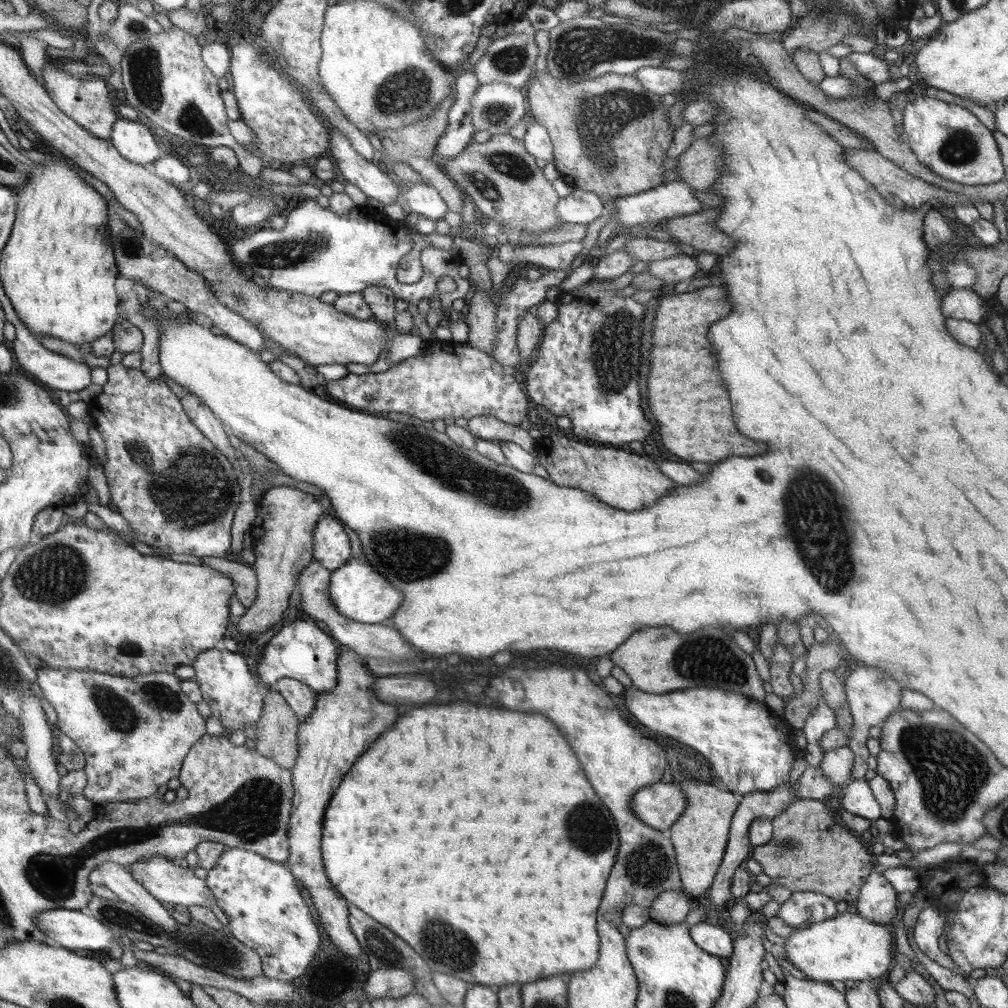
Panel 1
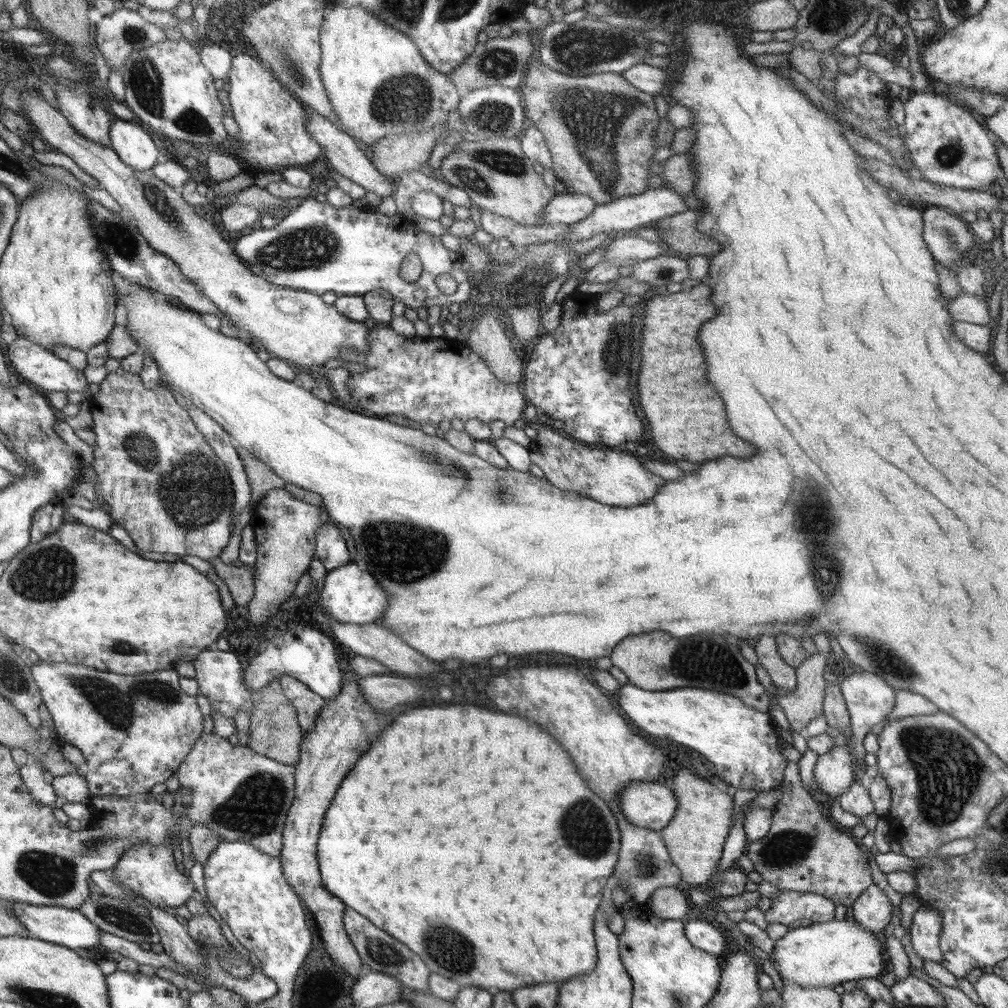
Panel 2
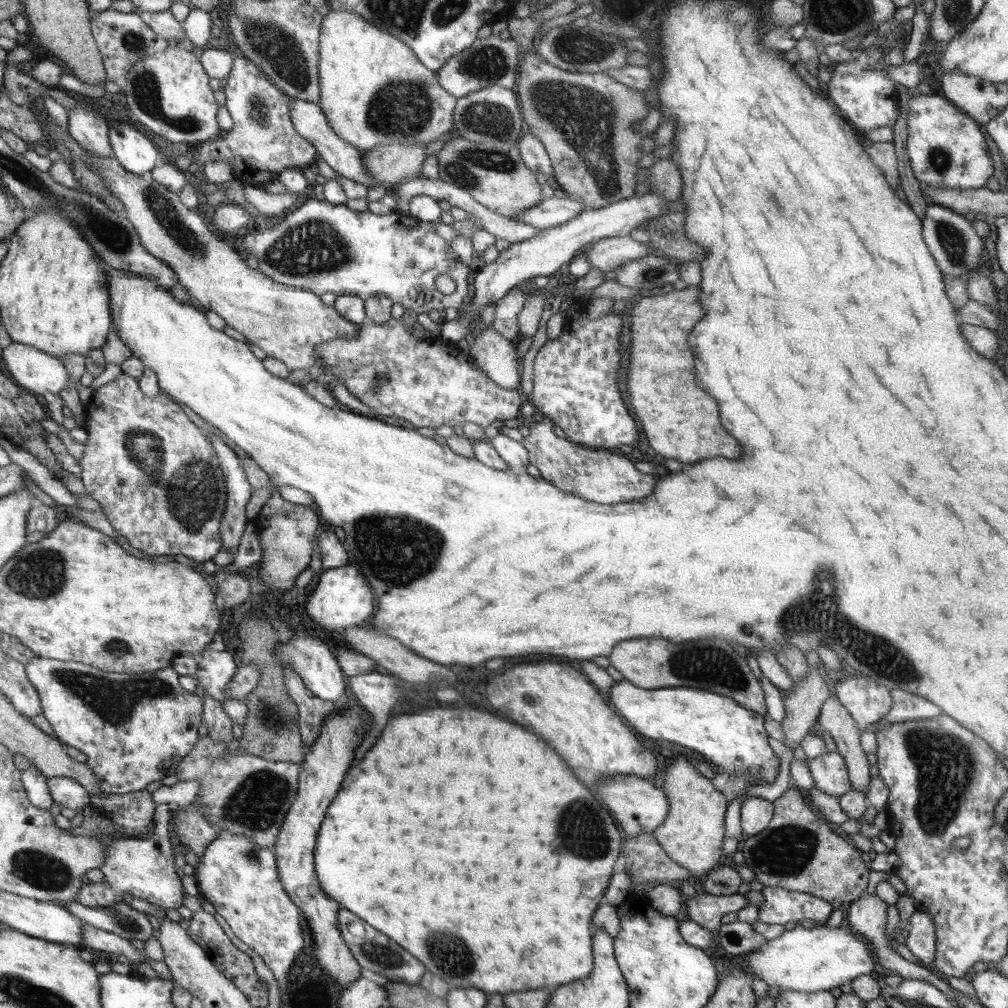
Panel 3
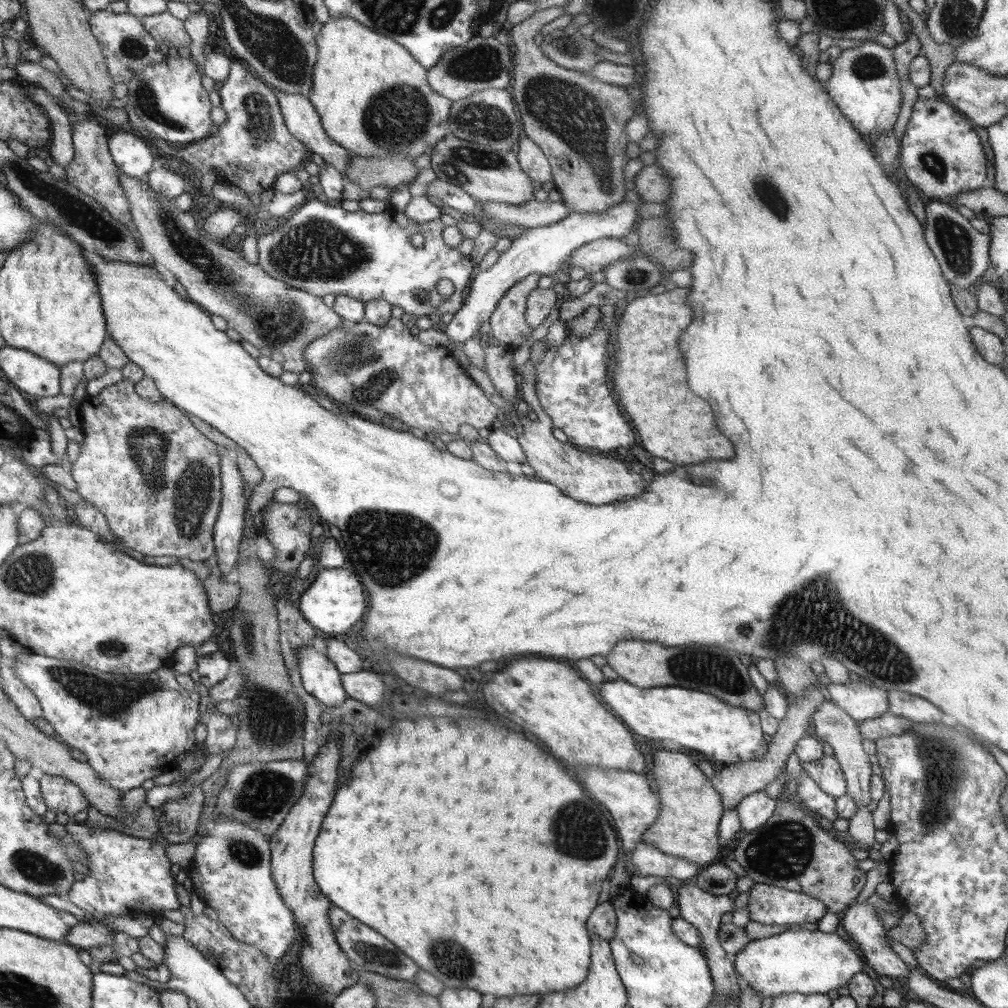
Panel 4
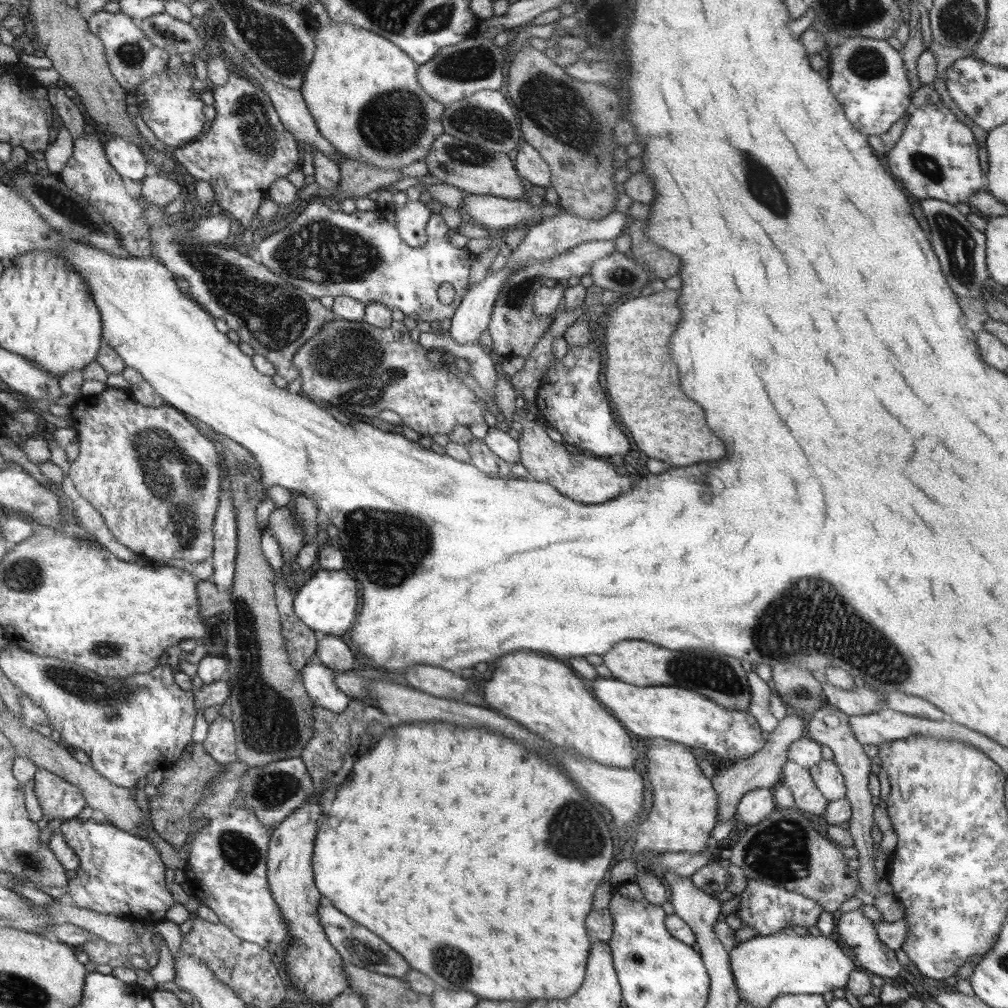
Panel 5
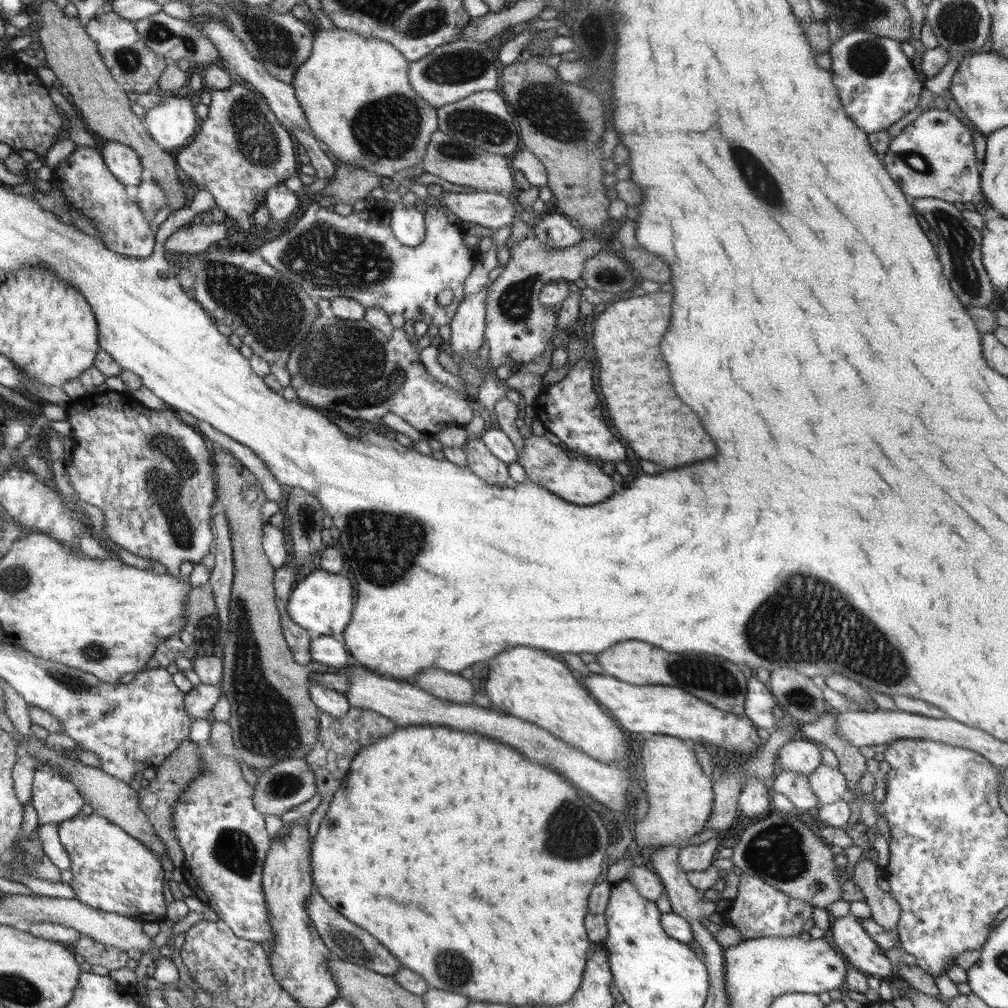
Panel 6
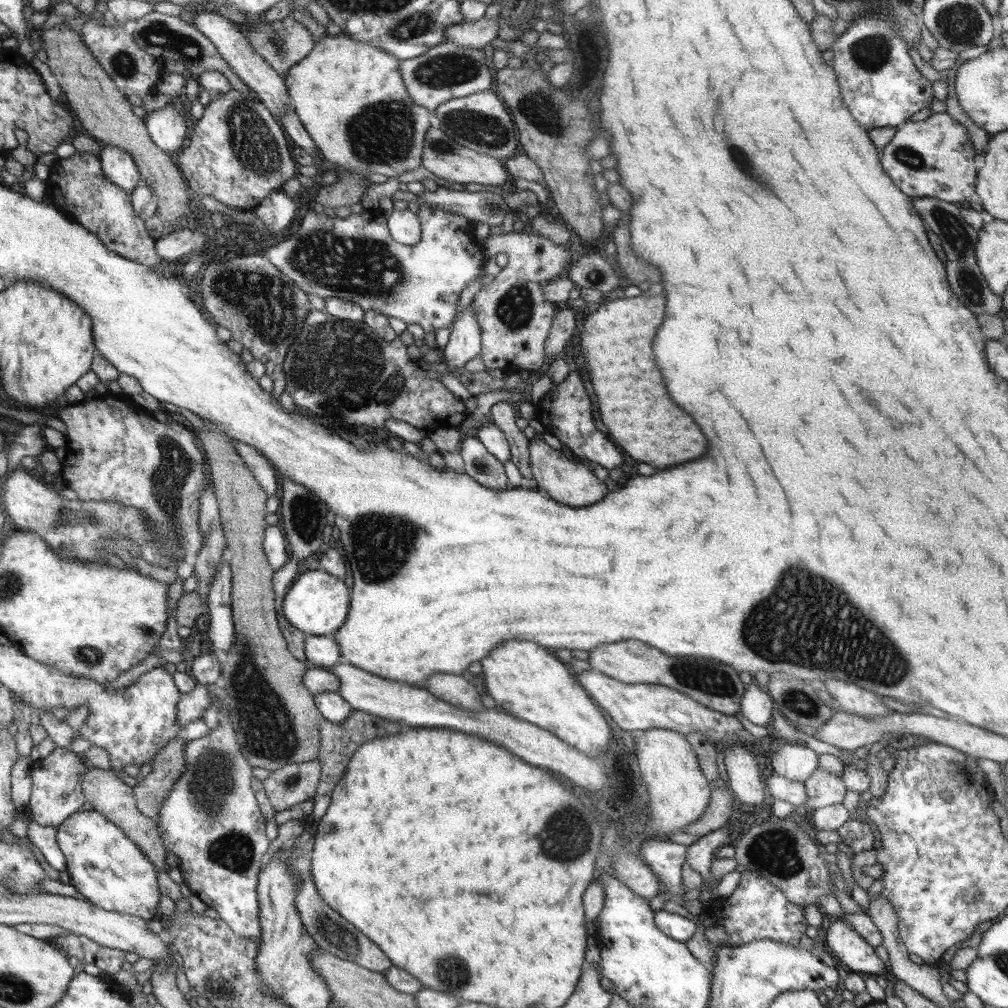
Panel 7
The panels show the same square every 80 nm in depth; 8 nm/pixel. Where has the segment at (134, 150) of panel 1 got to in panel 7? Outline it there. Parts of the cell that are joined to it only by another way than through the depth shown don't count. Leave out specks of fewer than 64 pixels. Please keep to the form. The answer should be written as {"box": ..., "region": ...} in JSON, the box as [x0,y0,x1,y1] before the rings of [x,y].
{"box":[97,145,141,192],"region":[[[106,145],[100,149],[97,156],[110,181],[126,192],[138,187],[141,172],[137,162],[134,161],[133,154],[126,152],[125,149]]]}

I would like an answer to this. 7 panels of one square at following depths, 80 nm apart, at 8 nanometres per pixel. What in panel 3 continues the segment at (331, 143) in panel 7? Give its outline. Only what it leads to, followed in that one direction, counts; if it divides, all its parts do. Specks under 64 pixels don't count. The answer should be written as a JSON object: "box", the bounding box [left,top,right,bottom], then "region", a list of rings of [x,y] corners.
{"box":[317,10,458,154],"region":[[[330,10],[322,18],[317,65],[321,91],[317,106],[333,126],[334,133],[364,154],[384,144],[428,144],[448,133],[455,123],[453,113],[458,99],[438,84],[435,71],[426,68],[405,41],[370,24],[356,12]]]}

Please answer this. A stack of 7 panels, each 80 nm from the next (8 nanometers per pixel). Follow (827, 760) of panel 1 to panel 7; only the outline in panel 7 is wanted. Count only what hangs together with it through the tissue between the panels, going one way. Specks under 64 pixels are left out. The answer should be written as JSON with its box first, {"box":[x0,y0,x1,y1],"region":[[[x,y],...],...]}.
{"box":[796,767,847,816],"region":[[[820,767],[804,782],[807,799],[804,806],[796,806],[797,816],[842,803],[847,788],[842,777]]]}

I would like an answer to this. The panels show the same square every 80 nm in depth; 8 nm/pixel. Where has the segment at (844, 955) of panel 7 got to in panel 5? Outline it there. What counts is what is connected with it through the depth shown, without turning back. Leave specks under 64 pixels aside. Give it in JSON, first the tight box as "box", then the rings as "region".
{"box":[836,909,908,981],"region":[[[860,909],[842,913],[840,918],[838,918],[838,922],[836,922],[836,932],[840,936],[838,941],[852,955],[857,968],[871,975],[877,974],[887,981],[898,976],[898,974],[901,976],[907,974],[908,969],[900,965],[898,959],[896,959],[895,951],[890,950],[885,944],[882,944],[875,931],[874,923]]]}

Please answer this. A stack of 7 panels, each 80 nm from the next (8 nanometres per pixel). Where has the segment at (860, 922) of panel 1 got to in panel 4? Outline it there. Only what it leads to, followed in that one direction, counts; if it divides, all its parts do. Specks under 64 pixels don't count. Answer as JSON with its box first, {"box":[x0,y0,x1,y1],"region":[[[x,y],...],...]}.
{"box":[733,928,868,998],"region":[[[802,928],[800,931],[785,931],[767,938],[750,941],[733,958],[737,974],[742,985],[750,986],[757,990],[763,998],[782,994],[828,994],[846,986],[850,978],[857,972],[868,971],[867,966],[853,941],[841,938],[837,933],[824,933],[817,929],[810,931]]]}

